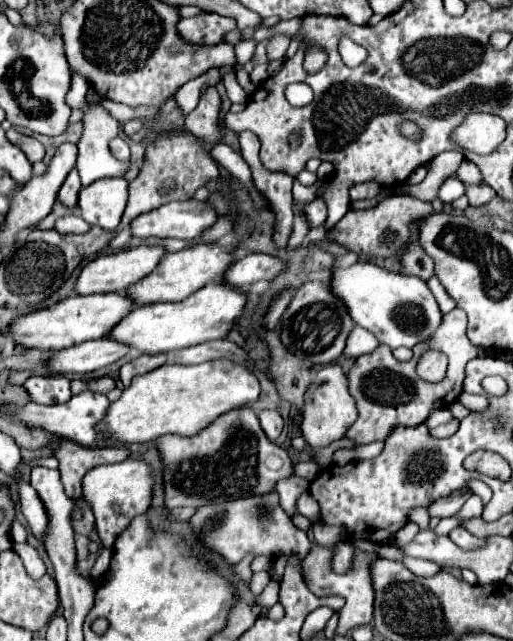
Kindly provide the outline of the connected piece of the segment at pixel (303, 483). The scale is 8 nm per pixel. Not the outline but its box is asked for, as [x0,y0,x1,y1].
[275,477,309,517]

